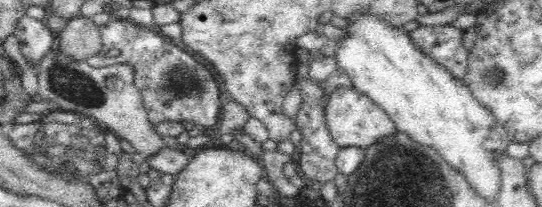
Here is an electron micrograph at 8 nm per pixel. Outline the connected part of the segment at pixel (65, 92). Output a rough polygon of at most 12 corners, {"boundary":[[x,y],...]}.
{"boundary":[[57,50],[39,94],[93,118],[146,157],[166,148],[131,64],[91,67]]}

